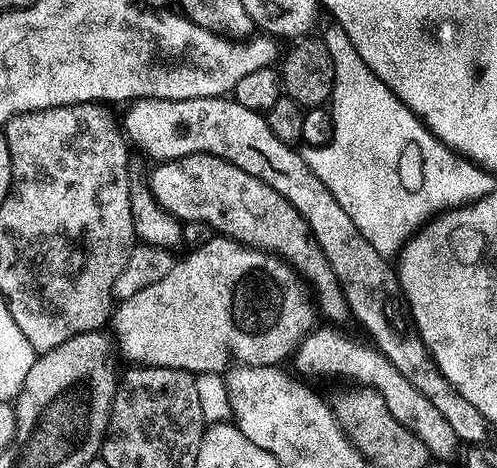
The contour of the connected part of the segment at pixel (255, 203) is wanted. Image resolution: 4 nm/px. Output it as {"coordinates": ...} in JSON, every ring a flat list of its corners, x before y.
{"coordinates":[[207,154,183,156,180,160,157,163,153,168,156,169,152,177,147,177,147,186,162,211,181,222,206,222,216,233,227,236,229,240,237,240,248,248,258,248,261,252,279,256,311,286,318,297,319,311,332,319,329,321,344,322,340,320,349,319,348,303,334,270,330,270,330,262,326,262,308,224,278,194,278,190,254,178,254,174,246,174,246,170,238,170,238,166]]}

